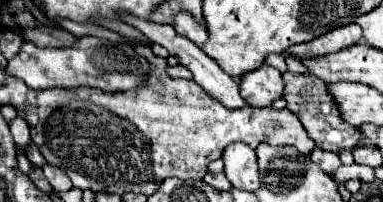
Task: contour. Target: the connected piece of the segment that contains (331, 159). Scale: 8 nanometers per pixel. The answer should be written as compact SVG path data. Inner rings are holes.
M317 147L311 151L311 159L313 159L325 173L329 173L329 175L331 175L335 169L341 167L341 159L339 159L337 153L323 151L323 149L317 149Z

